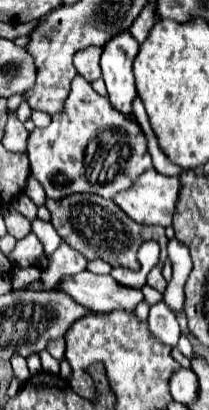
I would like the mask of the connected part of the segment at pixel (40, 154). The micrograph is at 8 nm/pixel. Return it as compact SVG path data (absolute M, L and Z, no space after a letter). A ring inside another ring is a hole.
M82 75L74 77L64 111L54 115L48 127L36 127L26 141L32 177L42 183L46 195L52 199L62 199L72 193L96 193L112 199L112 195L128 189L136 177L152 167L146 143L146 133L136 117L120 115L120 111L112 109L108 95L96 93ZM90 145L96 145L96 165L88 163Z

